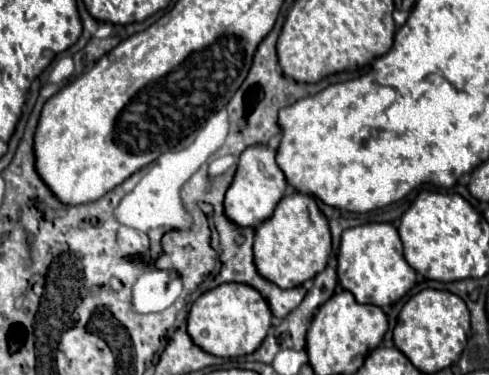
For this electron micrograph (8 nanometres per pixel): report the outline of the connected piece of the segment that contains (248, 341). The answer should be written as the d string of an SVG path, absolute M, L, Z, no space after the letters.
M224 283L196 299L188 313L192 343L216 357L240 357L256 351L272 327L272 311L264 297L242 283Z

